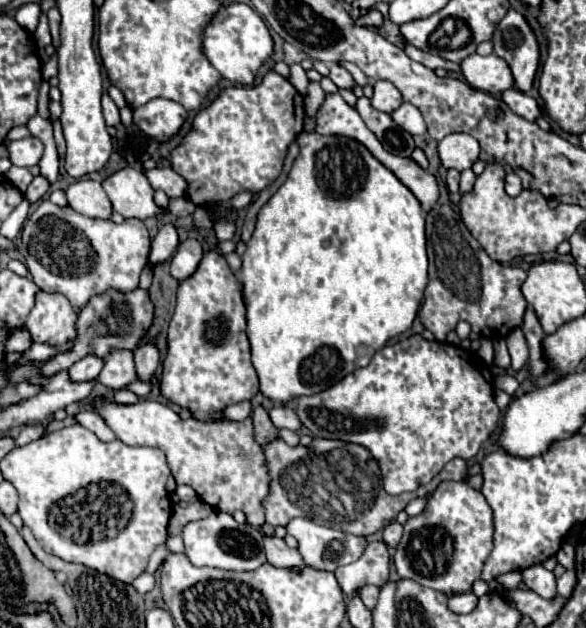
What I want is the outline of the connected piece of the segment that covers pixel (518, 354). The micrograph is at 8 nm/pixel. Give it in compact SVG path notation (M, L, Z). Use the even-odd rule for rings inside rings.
M516 327L514 331L510 331L510 335L506 337L506 343L508 343L508 351L512 355L512 369L522 369L528 361L528 343L526 343L526 337L522 333L520 327Z

